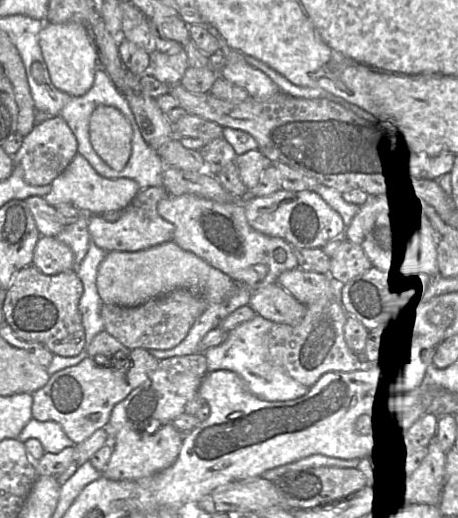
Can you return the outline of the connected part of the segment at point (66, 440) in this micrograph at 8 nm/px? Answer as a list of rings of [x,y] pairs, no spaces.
[[[32,418],[22,429],[17,439],[24,443],[30,438],[39,440],[47,453],[57,454],[66,447],[76,445],[55,421],[38,421]]]

